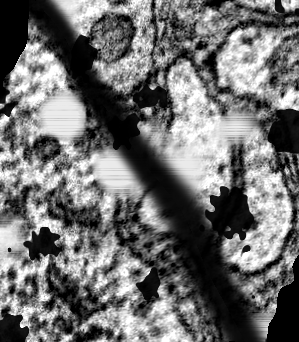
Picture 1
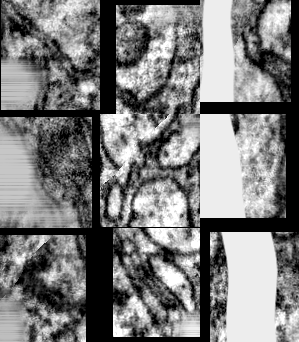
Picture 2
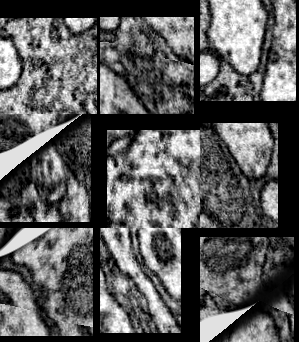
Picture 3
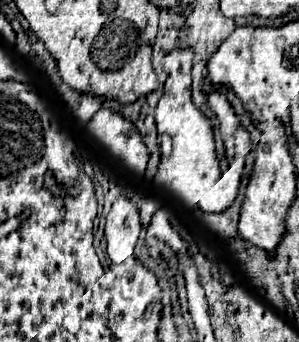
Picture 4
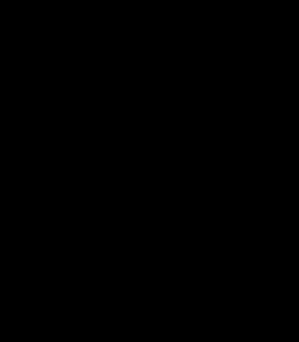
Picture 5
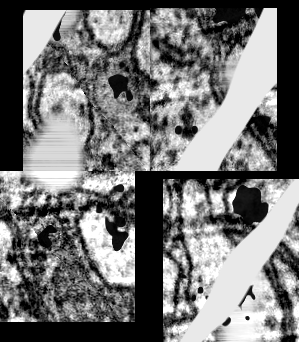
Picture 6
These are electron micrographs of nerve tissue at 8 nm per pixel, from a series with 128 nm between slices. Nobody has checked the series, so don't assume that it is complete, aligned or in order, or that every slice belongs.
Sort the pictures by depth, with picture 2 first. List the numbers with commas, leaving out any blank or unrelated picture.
2, 1, 6, 4, 3

